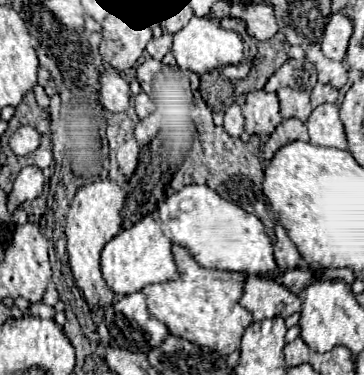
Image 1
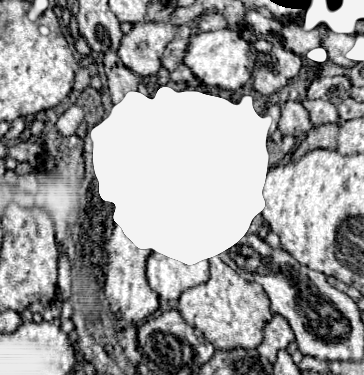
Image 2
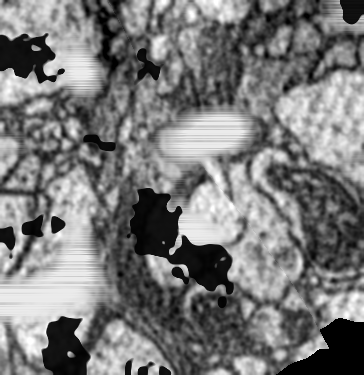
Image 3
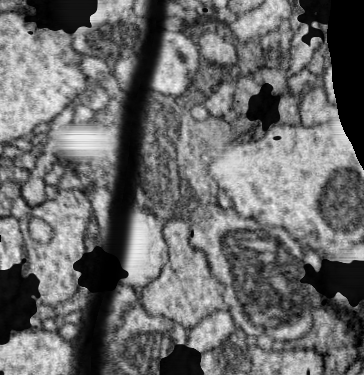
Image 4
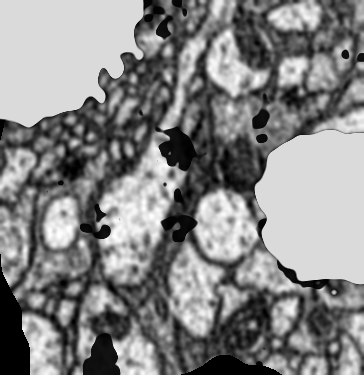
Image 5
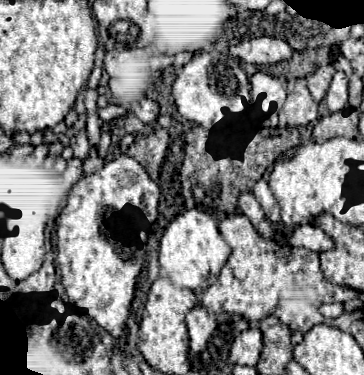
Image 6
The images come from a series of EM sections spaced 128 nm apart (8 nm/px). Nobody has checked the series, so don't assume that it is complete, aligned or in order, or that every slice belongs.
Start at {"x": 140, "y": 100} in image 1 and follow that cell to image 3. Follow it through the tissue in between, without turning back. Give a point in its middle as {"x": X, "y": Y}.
{"x": 159, "y": 47}

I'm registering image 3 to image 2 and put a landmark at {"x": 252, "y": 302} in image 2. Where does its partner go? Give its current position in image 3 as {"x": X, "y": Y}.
{"x": 271, "y": 223}

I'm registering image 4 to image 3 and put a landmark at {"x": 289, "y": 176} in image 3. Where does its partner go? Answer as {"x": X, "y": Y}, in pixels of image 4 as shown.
{"x": 224, "y": 234}

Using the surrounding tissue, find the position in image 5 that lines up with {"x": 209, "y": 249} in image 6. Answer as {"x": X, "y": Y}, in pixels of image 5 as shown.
{"x": 241, "y": 222}

